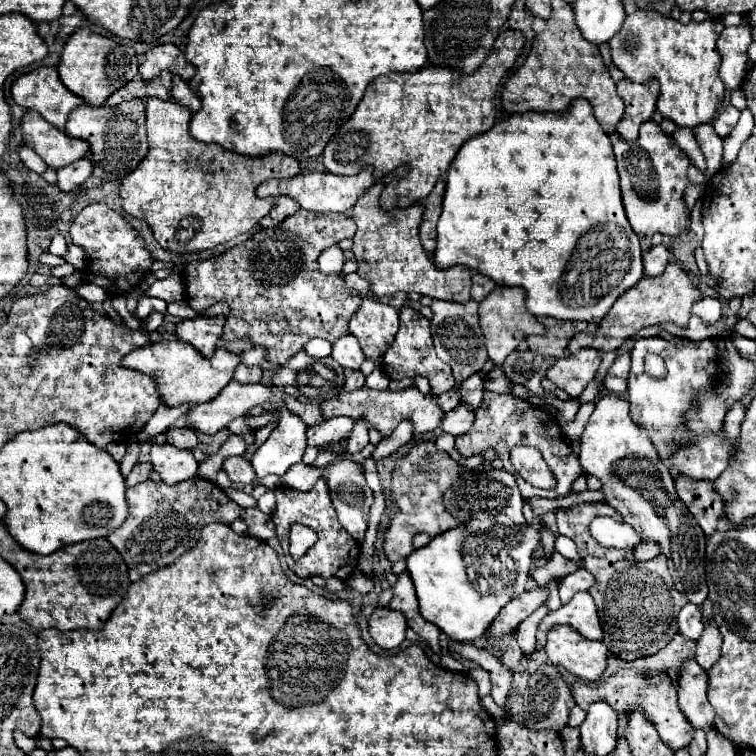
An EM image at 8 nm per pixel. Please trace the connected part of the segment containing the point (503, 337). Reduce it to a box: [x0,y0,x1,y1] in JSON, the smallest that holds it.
[480,287,544,365]

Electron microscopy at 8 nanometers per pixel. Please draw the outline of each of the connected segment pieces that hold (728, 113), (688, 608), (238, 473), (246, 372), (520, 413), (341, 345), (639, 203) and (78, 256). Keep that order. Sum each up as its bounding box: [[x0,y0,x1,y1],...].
[[712,105,740,137],[678,603,704,639],[222,455,256,485],[234,365,264,383],[456,393,584,499],[332,335,364,369],[614,121,690,253],[64,243,86,271]]

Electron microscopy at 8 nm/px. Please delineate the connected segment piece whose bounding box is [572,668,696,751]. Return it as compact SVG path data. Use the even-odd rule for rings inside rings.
M625 668L616 672L608 678L604 685L600 687L588 687L582 683L574 683L572 685L574 691L574 699L576 703L586 711L590 703L594 701L608 701L618 713L630 713L634 709L640 709L648 715L648 719L658 727L658 733L662 737L662 741L670 747L670 749L682 749L690 743L692 735L694 735L694 727L690 727L690 721L686 719L686 715L682 715L680 707L678 707L678 695L676 695L676 685L674 681L662 673L662 671L648 671L648 673L637 669Z

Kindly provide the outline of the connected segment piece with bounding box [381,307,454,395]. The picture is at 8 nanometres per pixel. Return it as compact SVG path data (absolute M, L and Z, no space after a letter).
M412 307L400 309L400 329L396 333L394 343L386 349L382 357L383 370L390 375L390 379L402 379L402 377L416 377L426 375L432 387L434 395L442 395L444 391L452 389L452 371L450 367L436 357L434 345L432 345L432 333L430 333L430 321L422 317L422 313L414 311Z

